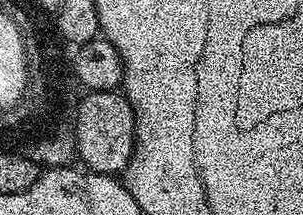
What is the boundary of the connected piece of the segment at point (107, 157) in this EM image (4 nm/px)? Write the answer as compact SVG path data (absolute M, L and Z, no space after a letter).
M89 91L84 95L86 97L75 105L81 115L80 144L76 150L80 164L86 170L96 166L97 169L112 170L116 175L124 174L137 144L131 103L117 91Z

